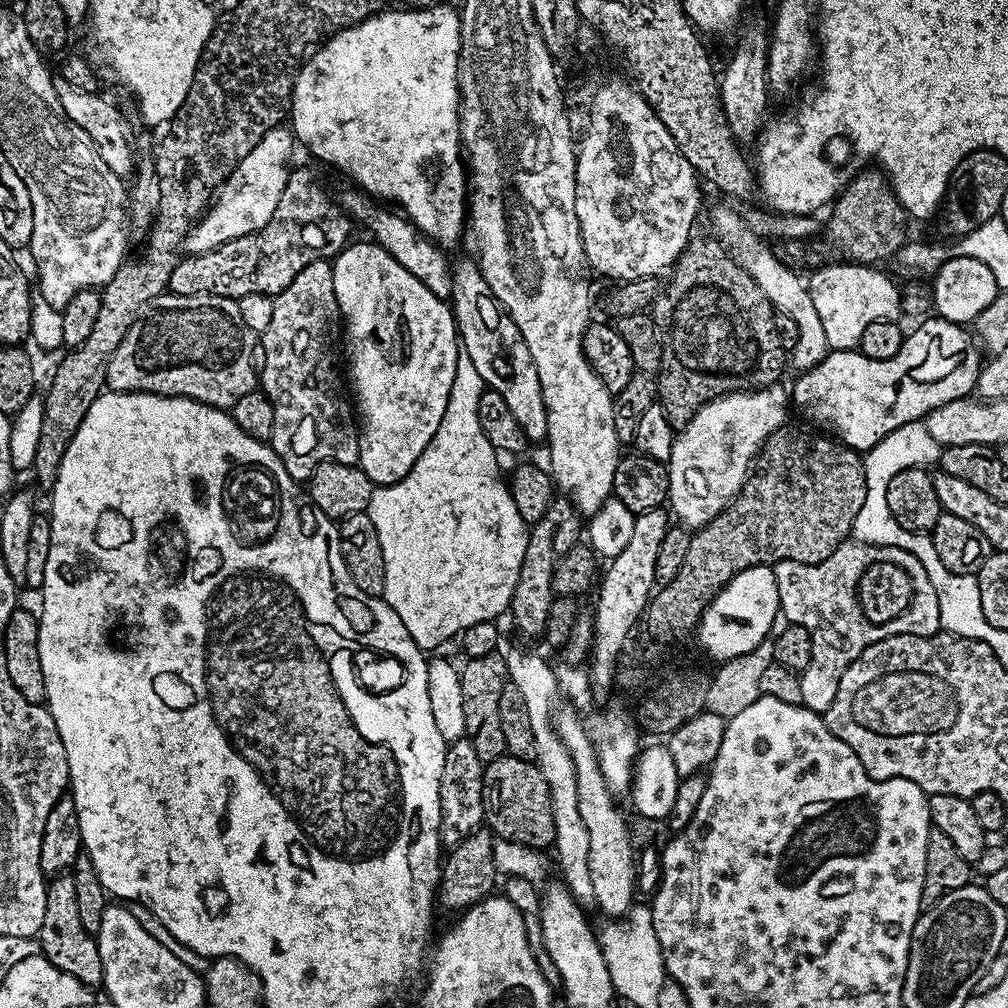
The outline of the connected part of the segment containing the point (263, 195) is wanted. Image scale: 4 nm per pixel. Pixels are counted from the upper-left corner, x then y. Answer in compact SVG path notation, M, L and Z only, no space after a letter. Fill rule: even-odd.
M287 127L271 128L220 185L208 211L189 230L183 247L192 254L209 252L226 242L262 230L262 226L274 218L284 193L290 171L288 159L292 156L292 144L294 137Z

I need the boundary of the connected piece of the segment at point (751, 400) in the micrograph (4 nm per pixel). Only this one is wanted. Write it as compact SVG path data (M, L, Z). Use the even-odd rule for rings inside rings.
M775 382L769 383L767 386L756 386L751 391L739 391L731 392L725 396L719 396L715 400L710 400L697 409L694 413L693 418L688 423L685 423L679 431L675 433L672 442L672 453L670 458L666 462L668 470L668 498L666 501L667 507L670 509L671 515L676 516L681 525L689 530L697 530L704 528L708 523L721 511L723 511L733 500L736 499L736 495L740 492L740 487L744 484L745 480L748 479L748 473L760 451L760 447L764 444L764 440L771 432L778 430L787 420L788 416L788 396L779 388Z

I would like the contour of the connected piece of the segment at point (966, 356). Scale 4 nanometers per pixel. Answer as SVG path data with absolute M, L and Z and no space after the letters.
M939 318L931 319L922 321L912 333L909 331L905 335L902 346L898 354L894 354L894 358L871 360L859 350L848 350L852 352L832 350L807 373L808 400L812 403L813 414L820 416L822 423L829 424L837 432L835 435L847 447L855 448L861 454L868 453L900 426L915 420L924 420L935 408L965 399L975 389L982 359L980 360L975 346L972 345L973 337L971 335L968 337L964 333L967 331L959 324L951 324L949 320Z

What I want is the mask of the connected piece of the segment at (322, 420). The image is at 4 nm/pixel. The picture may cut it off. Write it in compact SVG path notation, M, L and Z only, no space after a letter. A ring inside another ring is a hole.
M315 260L310 262L296 277L294 282L290 282L290 286L286 286L286 290L282 290L274 297L272 305L274 306L274 314L270 314L270 326L266 326L266 330L262 334L262 367L258 372L258 388L259 391L265 392L274 406L274 427L276 428L348 428L348 419L354 416L354 408L351 403L347 404L345 393L336 394L336 388L332 388L332 384L336 384L336 376L332 376L332 372L339 372L342 368L332 368L332 320L338 324L341 323L340 307L336 301L334 294L334 282L332 281L332 264L327 268L324 265L328 260Z

